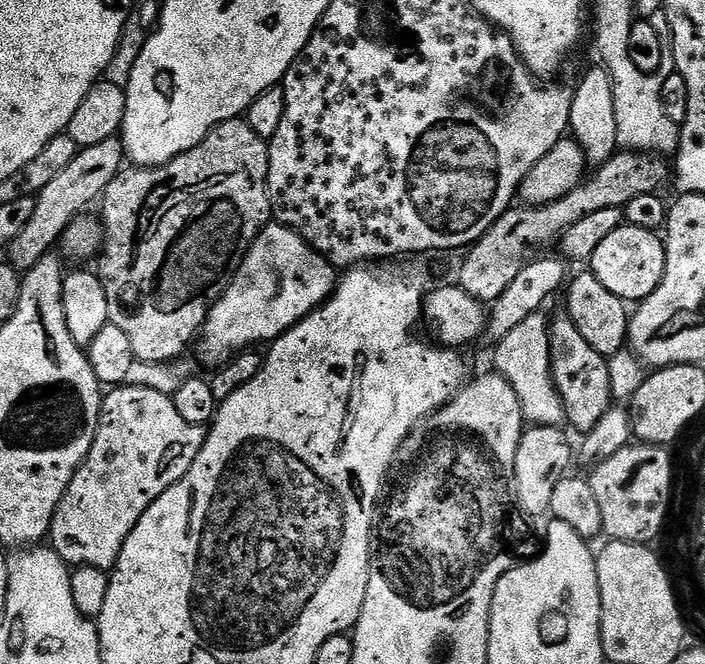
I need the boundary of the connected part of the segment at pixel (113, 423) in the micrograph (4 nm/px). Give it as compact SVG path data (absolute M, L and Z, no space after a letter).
M116 386L103 397L100 406L100 426L90 446L90 454L74 474L62 502L52 519L50 547L65 564L81 568L94 566L111 570L116 566L126 538L138 526L142 514L170 486L174 486L190 470L204 445L205 425L191 425L175 410L173 397L158 394L149 388Z

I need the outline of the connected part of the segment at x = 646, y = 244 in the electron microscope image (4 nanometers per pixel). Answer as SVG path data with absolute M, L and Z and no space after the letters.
M622 226L605 238L602 246L594 250L590 271L610 290L626 302L645 300L662 282L664 277L664 242L657 233L631 226Z

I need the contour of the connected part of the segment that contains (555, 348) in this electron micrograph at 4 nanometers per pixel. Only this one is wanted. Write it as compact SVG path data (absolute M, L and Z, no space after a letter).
M567 314L552 316L548 325L550 338L550 366L554 386L562 398L564 419L573 424L580 434L594 430L602 414L606 414L613 407L614 401L610 390L610 370L605 356L598 354L582 334L578 334L578 326Z

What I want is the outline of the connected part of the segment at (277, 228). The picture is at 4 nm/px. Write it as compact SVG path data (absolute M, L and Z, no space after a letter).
M270 222L265 226L241 260L244 261L236 277L227 281L223 294L208 309L208 317L198 333L200 356L211 366L249 346L260 346L256 344L263 340L277 340L336 291L337 269L284 224Z

